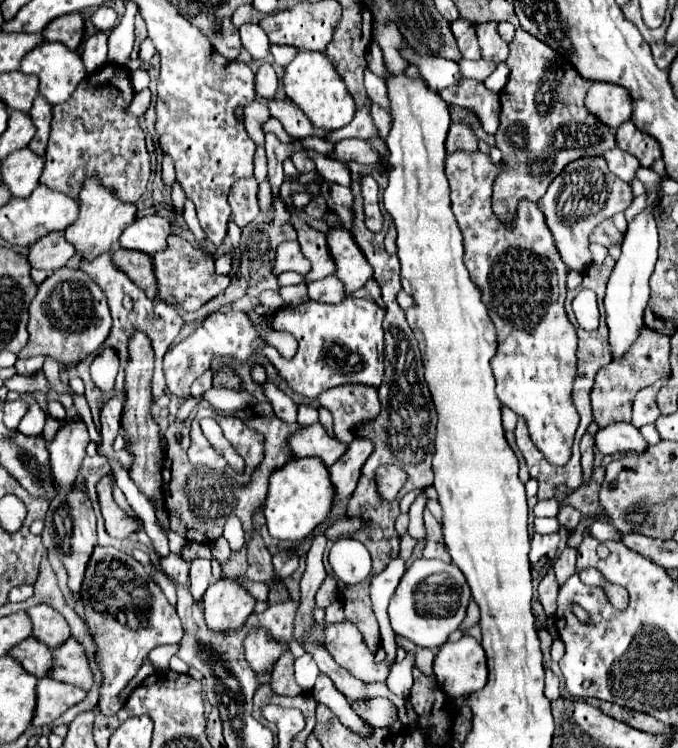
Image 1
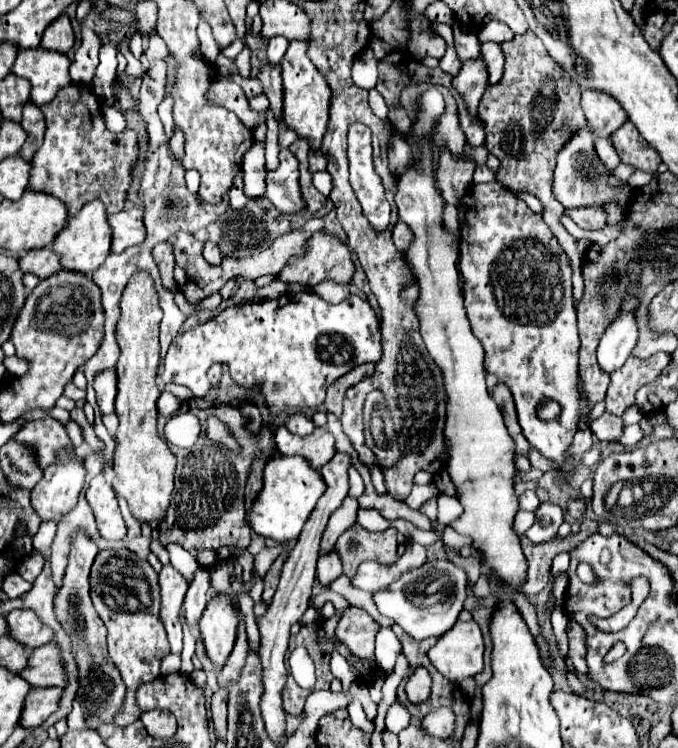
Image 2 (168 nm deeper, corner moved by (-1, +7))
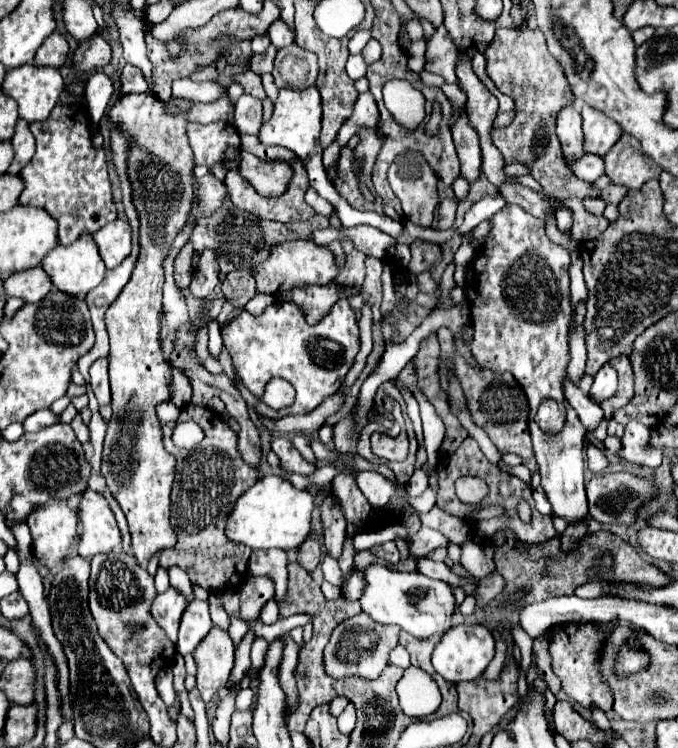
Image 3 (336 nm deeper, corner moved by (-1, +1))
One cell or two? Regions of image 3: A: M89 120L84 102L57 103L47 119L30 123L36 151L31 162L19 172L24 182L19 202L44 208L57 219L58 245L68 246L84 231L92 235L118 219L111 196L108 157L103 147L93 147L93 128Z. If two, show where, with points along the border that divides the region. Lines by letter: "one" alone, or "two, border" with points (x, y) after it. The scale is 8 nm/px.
A: one

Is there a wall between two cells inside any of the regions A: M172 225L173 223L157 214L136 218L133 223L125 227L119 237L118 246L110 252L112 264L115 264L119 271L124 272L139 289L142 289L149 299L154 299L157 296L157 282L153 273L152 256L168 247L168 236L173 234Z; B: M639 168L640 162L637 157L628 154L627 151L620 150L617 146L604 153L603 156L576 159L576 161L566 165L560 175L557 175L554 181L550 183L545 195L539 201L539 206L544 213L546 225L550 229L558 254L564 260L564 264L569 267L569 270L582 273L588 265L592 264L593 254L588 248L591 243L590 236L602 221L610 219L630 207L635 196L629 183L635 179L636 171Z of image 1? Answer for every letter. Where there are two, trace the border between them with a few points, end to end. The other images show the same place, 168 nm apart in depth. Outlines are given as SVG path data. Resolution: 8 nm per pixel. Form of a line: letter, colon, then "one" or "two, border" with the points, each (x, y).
A: two, border (118, 246), (121, 245), (129, 249), (140, 250), (151, 256)
B: two, border (603, 156), (608, 168), (628, 183)

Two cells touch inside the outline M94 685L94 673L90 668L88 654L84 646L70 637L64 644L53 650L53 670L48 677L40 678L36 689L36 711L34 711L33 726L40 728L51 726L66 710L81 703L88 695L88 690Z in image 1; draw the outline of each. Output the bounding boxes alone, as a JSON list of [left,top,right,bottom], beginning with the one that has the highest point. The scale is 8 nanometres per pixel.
[[49,637,94,691],[33,677,88,728]]

